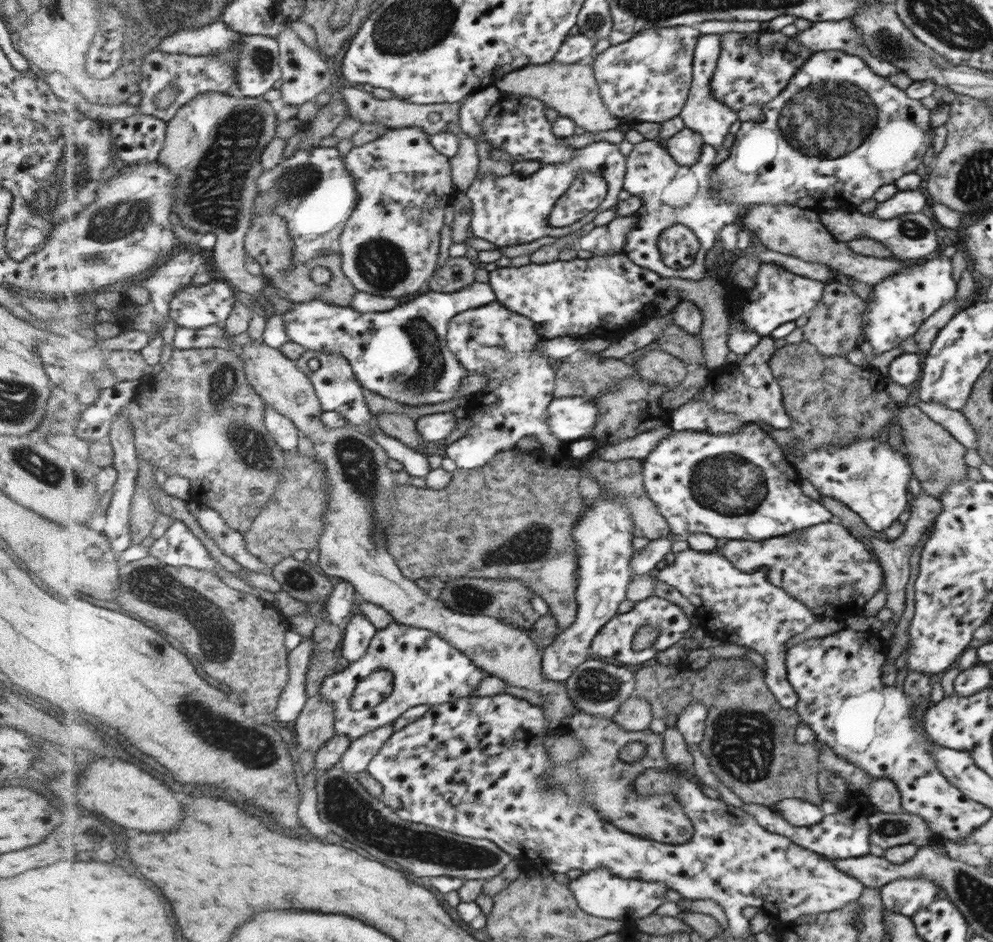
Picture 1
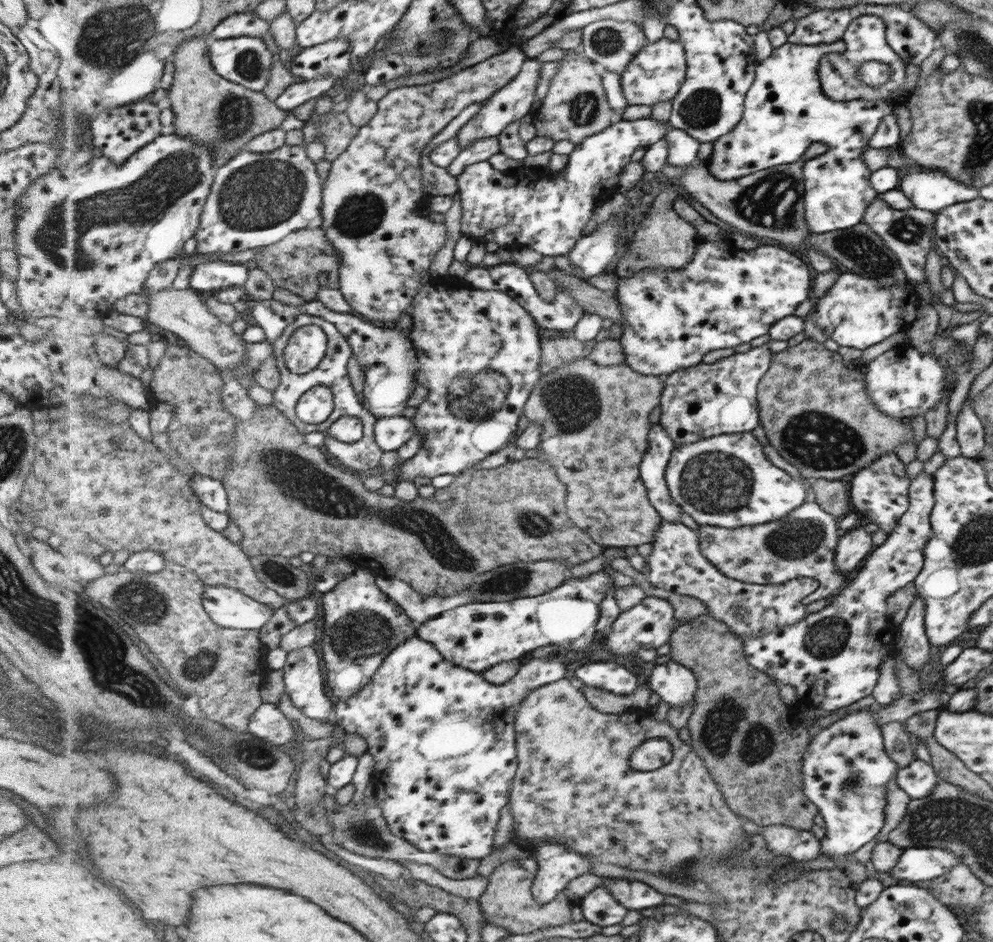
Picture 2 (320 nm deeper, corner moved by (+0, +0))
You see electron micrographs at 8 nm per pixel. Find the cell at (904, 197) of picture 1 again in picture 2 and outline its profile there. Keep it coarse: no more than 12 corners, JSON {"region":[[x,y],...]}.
{"region":[[913,164],[897,189],[913,207],[937,212],[977,199],[971,185]]}

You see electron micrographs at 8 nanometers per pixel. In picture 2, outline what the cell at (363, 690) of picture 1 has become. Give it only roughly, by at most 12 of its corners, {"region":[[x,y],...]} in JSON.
{"region":[[418,634],[335,723],[365,738],[393,834],[493,852],[524,698]]}

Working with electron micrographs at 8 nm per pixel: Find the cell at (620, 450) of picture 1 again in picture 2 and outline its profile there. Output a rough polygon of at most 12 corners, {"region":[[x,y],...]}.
{"region":[[660,423],[649,432],[641,476],[667,522],[683,508],[671,496],[666,471],[675,441]]}

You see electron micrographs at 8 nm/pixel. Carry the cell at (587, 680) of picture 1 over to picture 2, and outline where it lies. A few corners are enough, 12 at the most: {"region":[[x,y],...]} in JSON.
{"region":[[613,661],[579,667],[577,683],[619,695],[641,684],[635,673]]}

